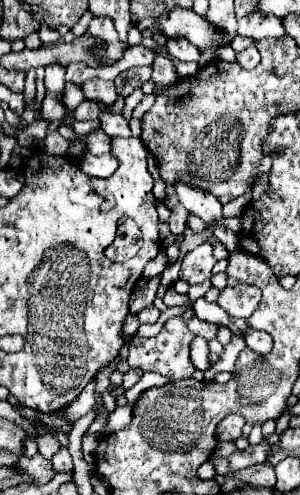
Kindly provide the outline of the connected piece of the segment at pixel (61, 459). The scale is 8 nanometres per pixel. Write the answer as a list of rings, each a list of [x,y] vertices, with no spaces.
[[[61,446],[51,459],[52,467],[56,472],[68,472],[73,469],[72,458],[68,449]]]

